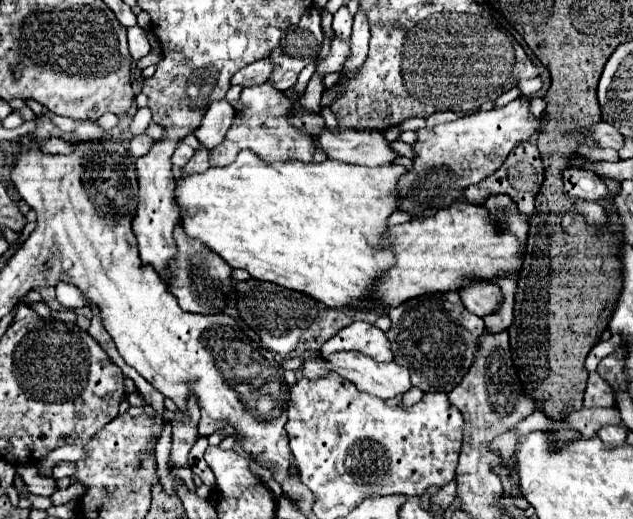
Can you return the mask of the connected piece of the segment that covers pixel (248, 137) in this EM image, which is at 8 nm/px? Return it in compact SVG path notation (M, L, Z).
M271 81L245 87L241 91L239 103L241 103L243 111L235 113L233 125L229 127L225 141L221 145L217 145L215 149L211 149L211 159L209 159L211 167L225 167L225 165L233 163L237 153L243 149L251 149L267 163L275 163L275 161L305 161L305 163L309 163L311 161L311 157L315 153L315 147L311 143L313 139L307 131L297 129L289 123L287 117L289 117L289 111L293 109L293 101L283 91L275 89L275 85Z

